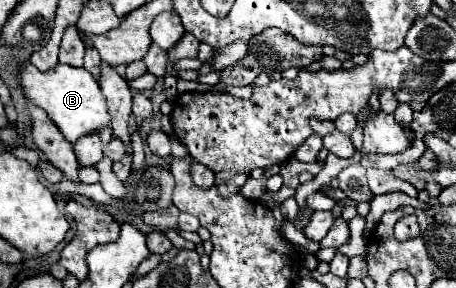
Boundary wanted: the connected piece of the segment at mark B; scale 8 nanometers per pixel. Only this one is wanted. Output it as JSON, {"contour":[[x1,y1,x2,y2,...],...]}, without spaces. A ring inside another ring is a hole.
{"contour":[[27,61,21,67,21,87,25,97,29,97,47,111,51,121,59,127,59,131,65,135,69,143,75,143,85,135,97,133,103,127,111,127,111,113,107,109,107,101,95,77,83,67,59,63,49,71,37,71,37,67]]}

